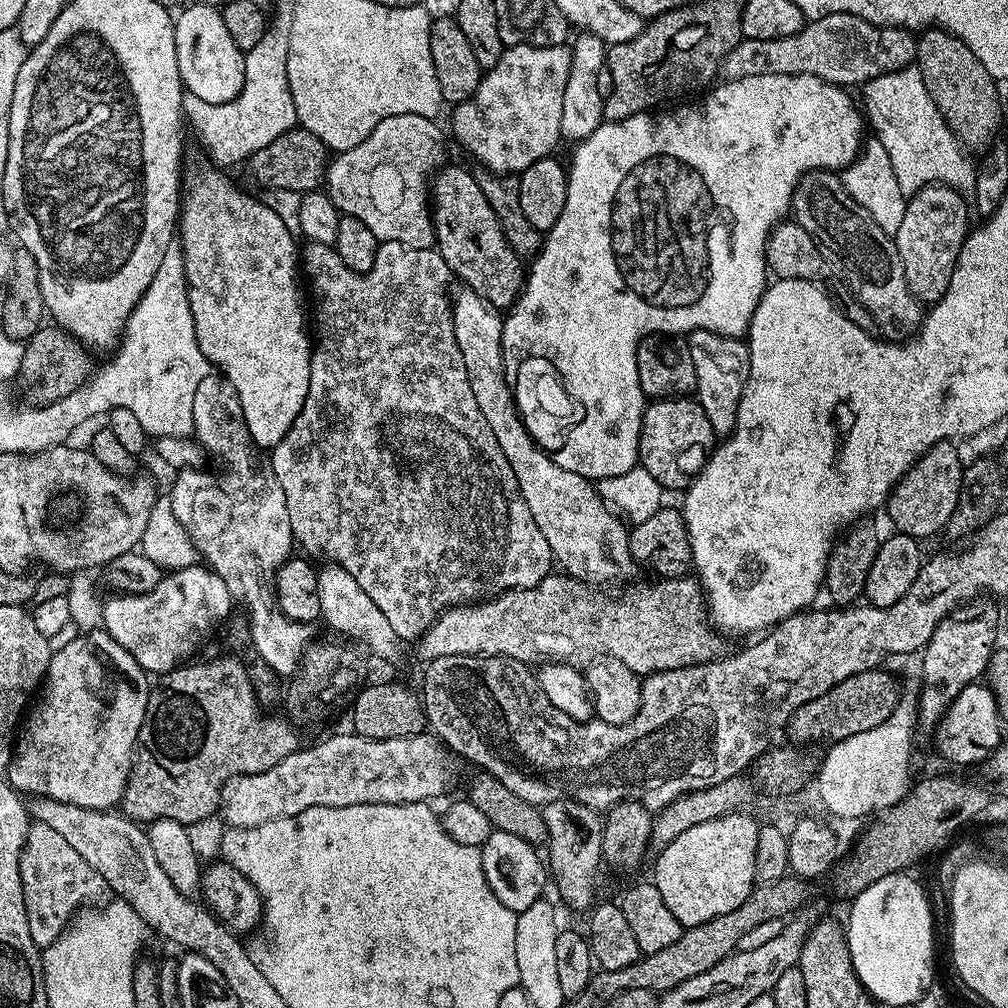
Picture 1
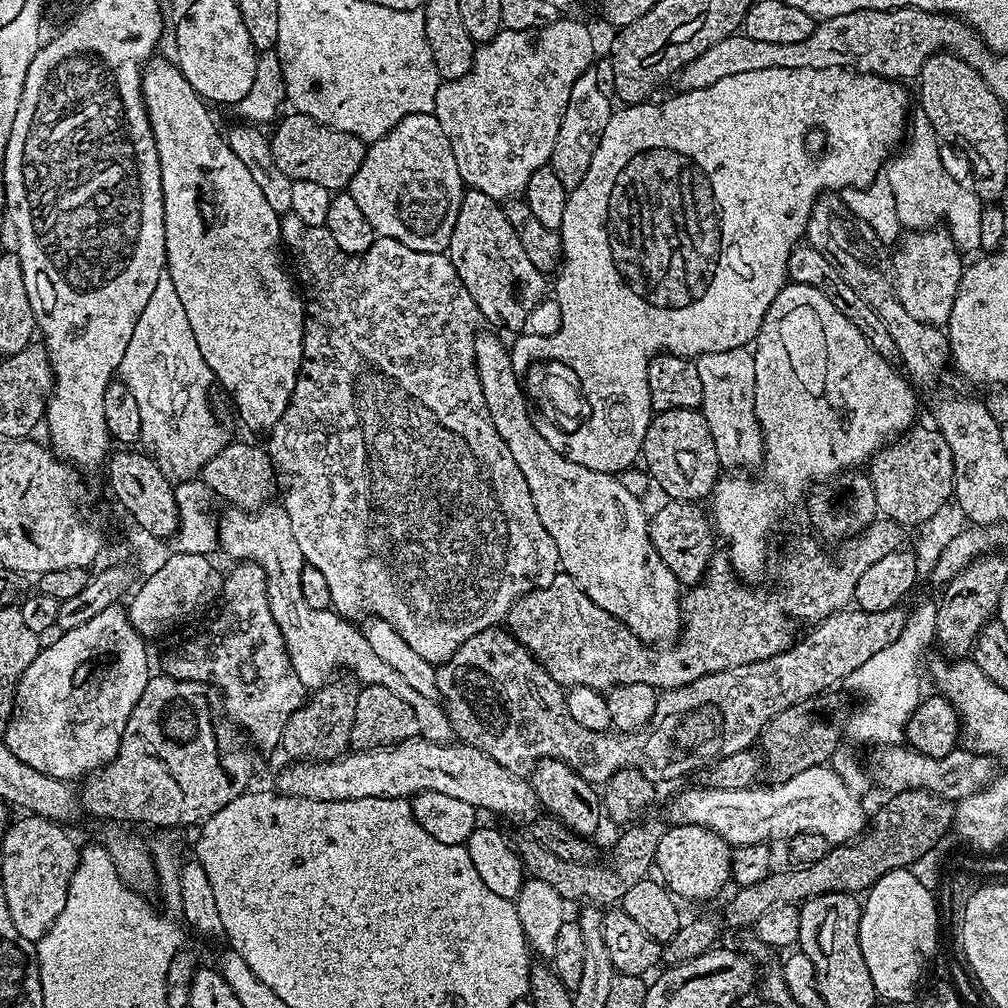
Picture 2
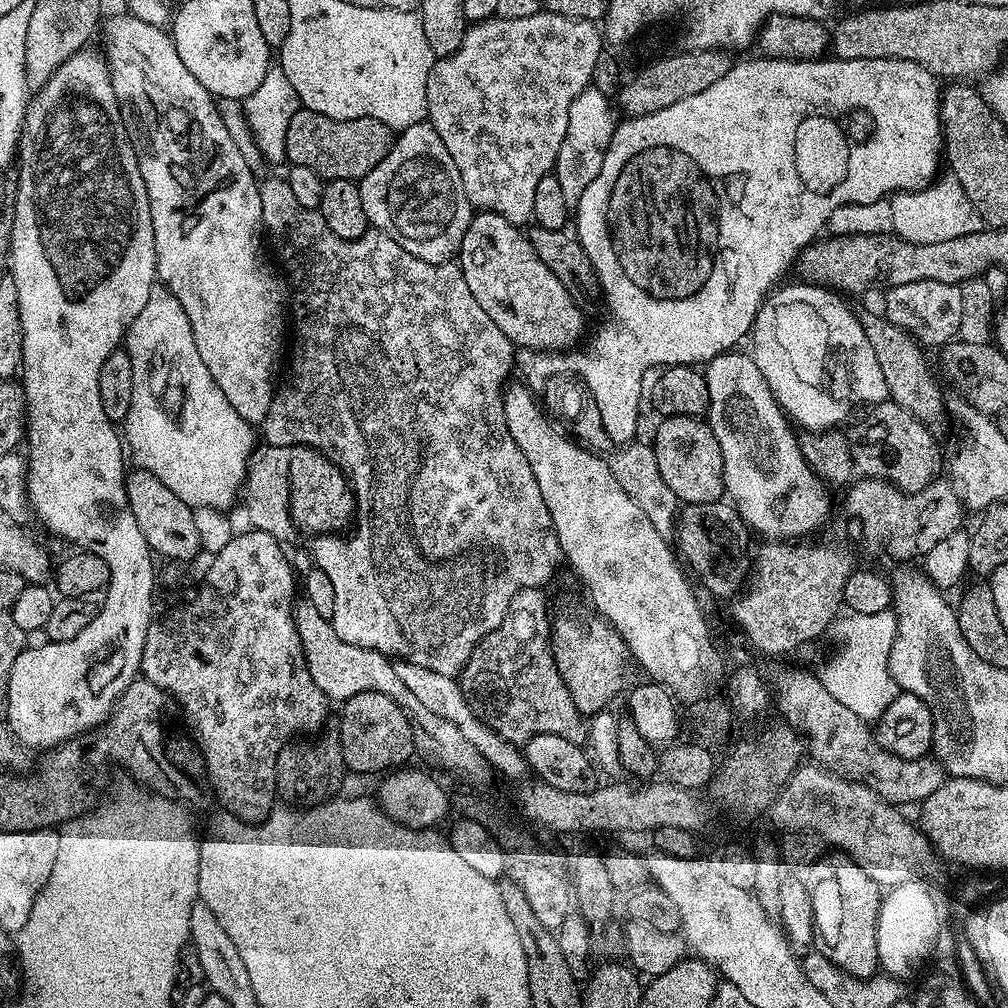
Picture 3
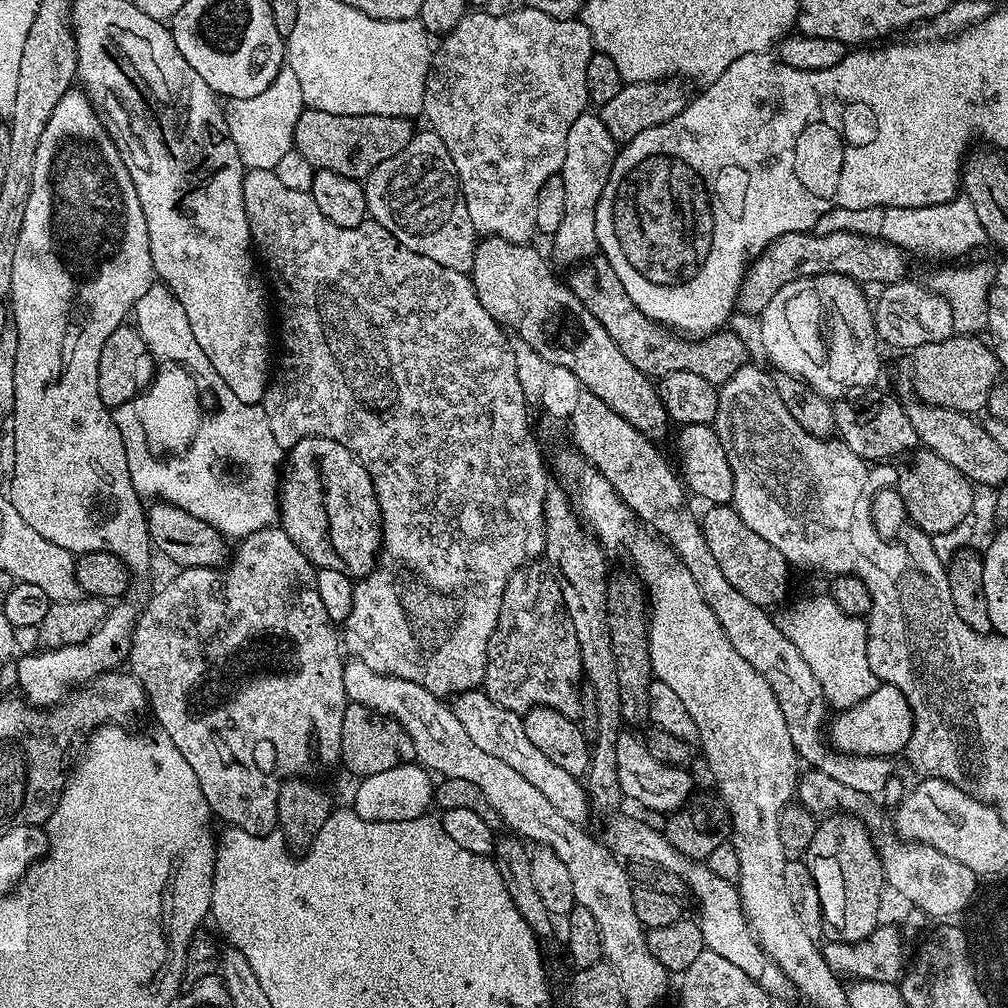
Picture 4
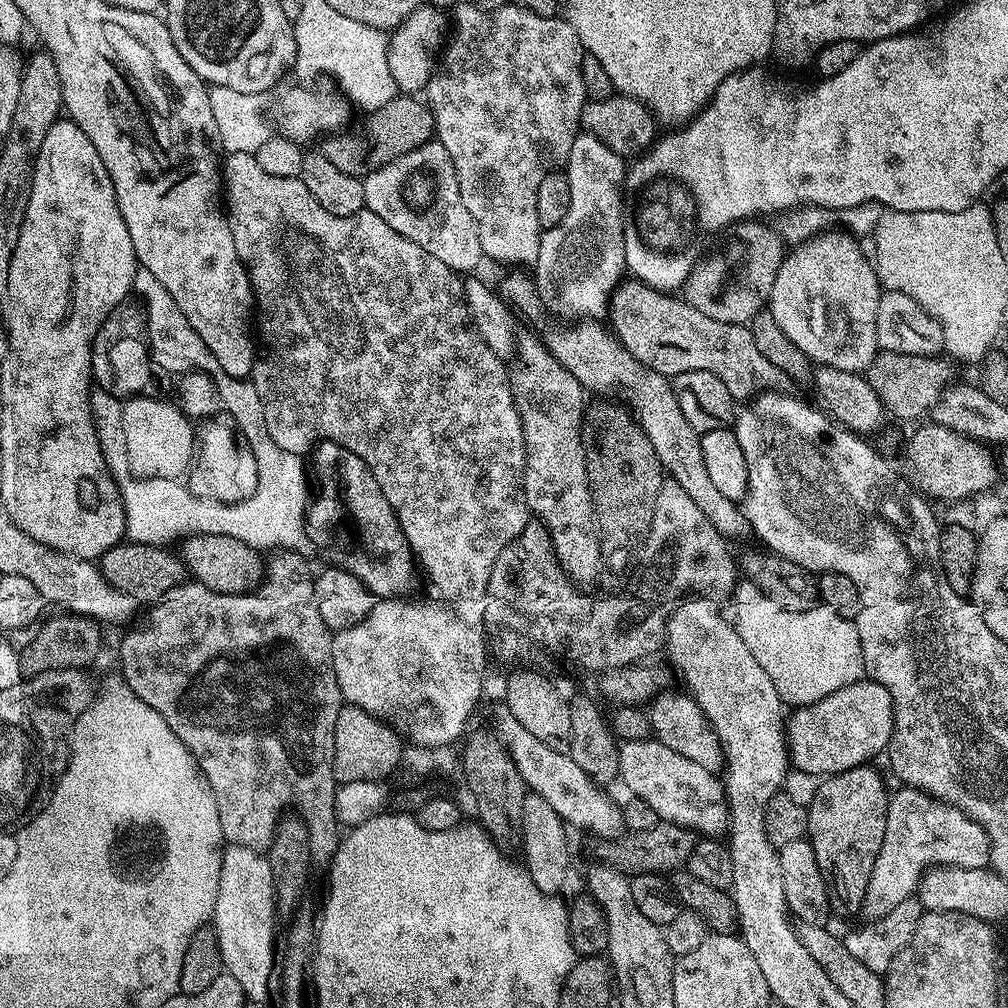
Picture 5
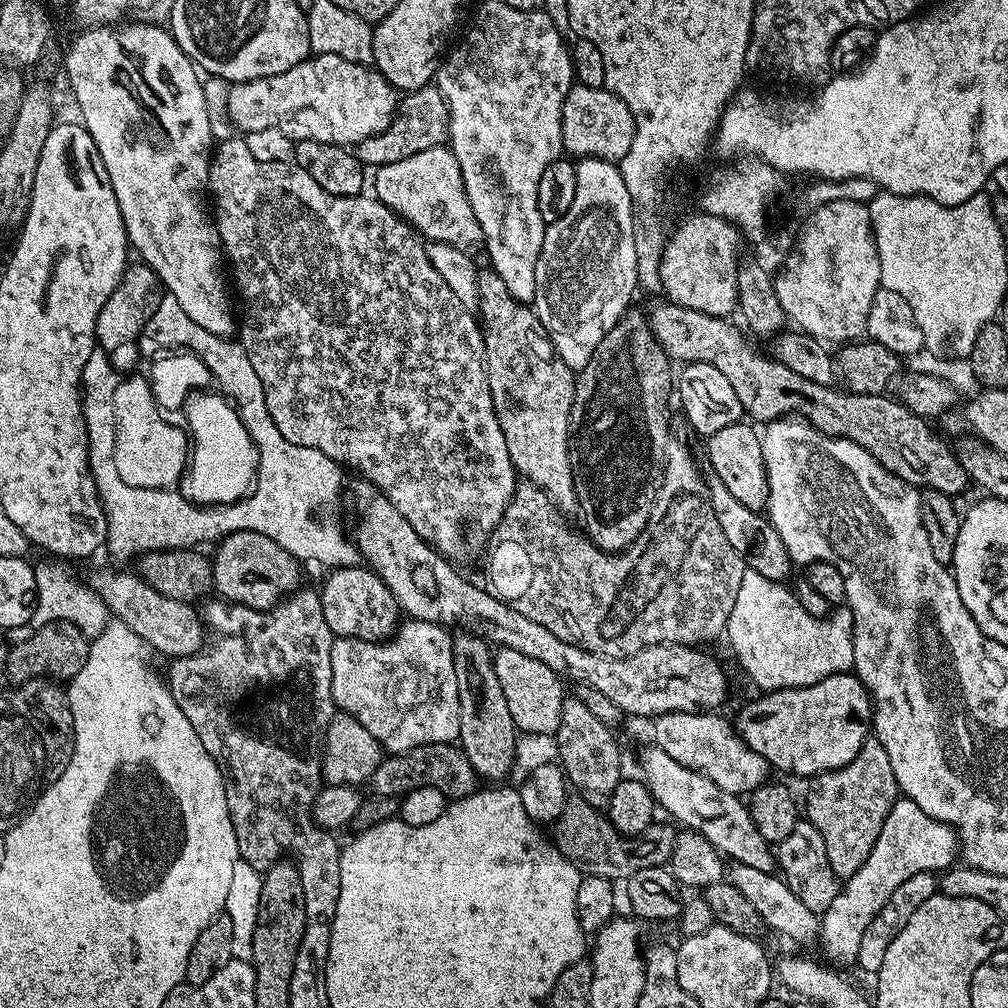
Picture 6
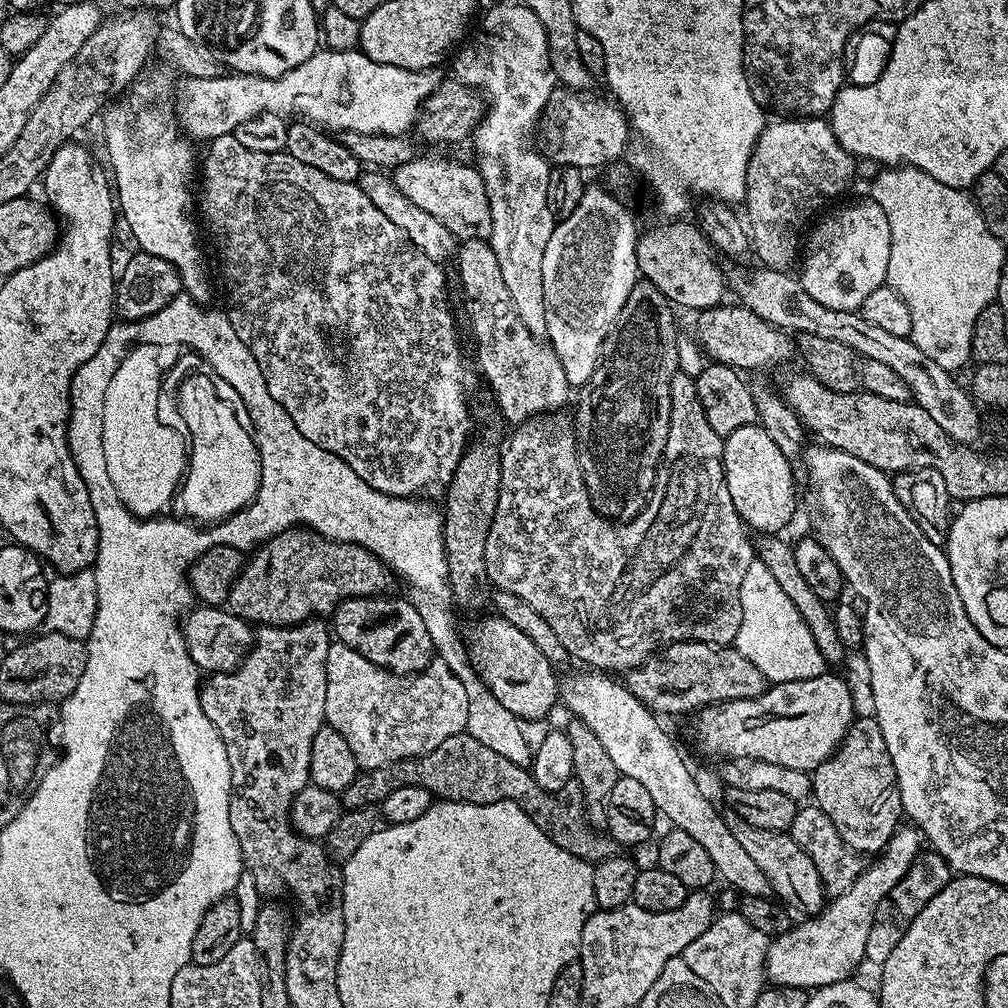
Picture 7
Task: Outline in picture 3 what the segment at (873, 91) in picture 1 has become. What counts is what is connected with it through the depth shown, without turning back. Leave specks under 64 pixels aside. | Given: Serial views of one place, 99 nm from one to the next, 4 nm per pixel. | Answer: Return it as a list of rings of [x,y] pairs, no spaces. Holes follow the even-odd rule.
[[[944,174],[913,192],[898,192],[891,197],[892,232],[910,242],[946,242],[950,238],[962,238],[971,232],[981,231],[980,216],[974,210],[966,190],[956,177]]]

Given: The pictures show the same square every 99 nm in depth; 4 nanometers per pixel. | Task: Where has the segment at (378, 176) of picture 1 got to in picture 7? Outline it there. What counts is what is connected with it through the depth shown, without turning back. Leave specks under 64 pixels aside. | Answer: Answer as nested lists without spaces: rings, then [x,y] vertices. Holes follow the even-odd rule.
[[[420,154],[415,160],[406,162],[395,169],[394,179],[398,190],[402,190],[402,194],[406,194],[410,202],[426,210],[426,214],[434,214],[434,218],[438,218],[438,222],[442,222],[442,226],[446,226],[446,230],[450,230],[450,234],[454,234],[457,241],[488,240],[491,237],[492,211],[490,202],[486,198],[486,186],[484,179],[480,176],[479,167],[472,165],[471,168],[470,165],[459,164],[456,160],[435,160],[432,156]]]

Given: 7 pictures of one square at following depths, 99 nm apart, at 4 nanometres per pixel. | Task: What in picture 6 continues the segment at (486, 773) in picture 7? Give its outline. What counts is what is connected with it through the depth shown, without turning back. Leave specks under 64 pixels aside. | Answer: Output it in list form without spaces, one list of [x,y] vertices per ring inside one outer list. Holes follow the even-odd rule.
[[[455,743],[427,744],[418,746],[409,752],[398,752],[385,755],[384,761],[374,770],[370,781],[371,795],[394,796],[403,798],[409,792],[422,786],[434,786],[434,790],[442,790],[449,801],[465,800],[478,788],[478,777],[474,766],[470,766],[470,758]],[[572,798],[565,803],[562,814],[555,822],[554,848],[581,873],[624,882],[628,877],[638,874],[638,870],[663,868],[671,861],[677,829],[668,824],[653,822],[642,836],[624,836],[608,821],[601,809],[592,807],[581,798]]]

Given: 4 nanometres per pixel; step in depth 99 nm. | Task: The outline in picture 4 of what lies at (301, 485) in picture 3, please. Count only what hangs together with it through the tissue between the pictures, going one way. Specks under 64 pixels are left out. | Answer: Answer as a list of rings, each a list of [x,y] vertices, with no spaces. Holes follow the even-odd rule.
[[[340,445],[340,450],[326,450],[318,456],[317,466],[328,496],[328,514],[338,552],[348,560],[347,568],[354,570],[354,578],[363,578],[372,572],[383,539],[381,510],[369,472],[353,453]]]

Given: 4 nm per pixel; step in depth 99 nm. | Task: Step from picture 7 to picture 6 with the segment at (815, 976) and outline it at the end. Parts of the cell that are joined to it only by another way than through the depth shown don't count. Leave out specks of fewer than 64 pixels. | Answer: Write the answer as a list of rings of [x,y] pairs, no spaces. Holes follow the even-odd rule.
[[[897,799],[890,814],[886,814],[886,822],[882,822],[882,834],[878,834],[878,842],[874,842],[870,858],[862,862],[853,876],[847,877],[834,902],[830,902],[828,909],[823,912],[819,947],[824,947],[825,954],[834,963],[855,965],[858,946],[862,946],[862,934],[866,934],[866,926],[874,922],[882,906],[886,906],[890,894],[894,894],[902,882],[914,878],[914,874],[940,874],[951,869],[957,863],[959,851],[960,841],[950,825],[930,818],[926,810],[921,810],[910,799]]]

